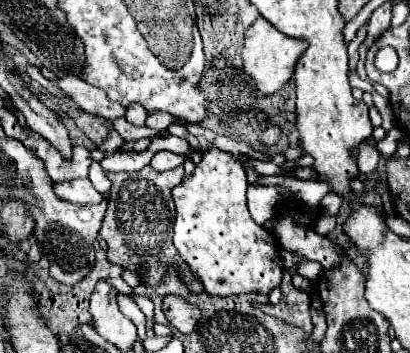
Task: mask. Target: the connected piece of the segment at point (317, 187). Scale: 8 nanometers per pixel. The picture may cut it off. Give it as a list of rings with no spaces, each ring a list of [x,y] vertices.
[[[260,177],[256,185],[282,185],[284,189],[292,191],[300,201],[304,201],[310,209],[318,209],[320,199],[330,191],[330,187],[320,181],[300,181],[290,177]]]

